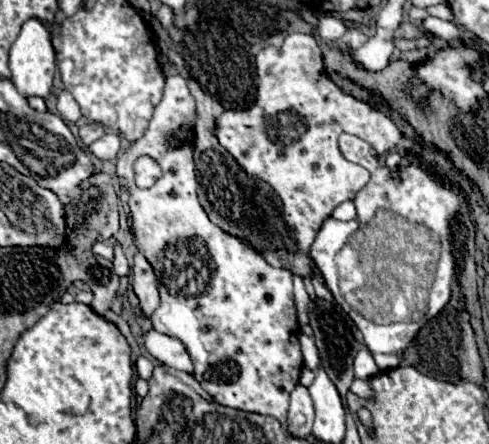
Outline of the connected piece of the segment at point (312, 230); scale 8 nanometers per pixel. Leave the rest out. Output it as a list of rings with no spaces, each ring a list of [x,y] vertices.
[[[289,34],[283,40],[283,46],[277,50],[275,46],[267,46],[257,54],[257,78],[259,78],[259,104],[261,108],[249,110],[227,110],[217,120],[217,138],[219,142],[235,156],[235,160],[249,172],[249,176],[257,176],[271,184],[271,188],[283,200],[285,220],[295,228],[295,236],[299,248],[309,254],[309,248],[327,218],[331,218],[333,210],[347,200],[353,200],[357,192],[369,182],[369,172],[353,162],[345,162],[337,138],[341,132],[349,132],[369,142],[375,150],[377,158],[385,156],[399,140],[401,132],[381,110],[373,108],[367,102],[355,100],[353,96],[341,92],[325,74],[321,50],[313,38],[313,34]]]

